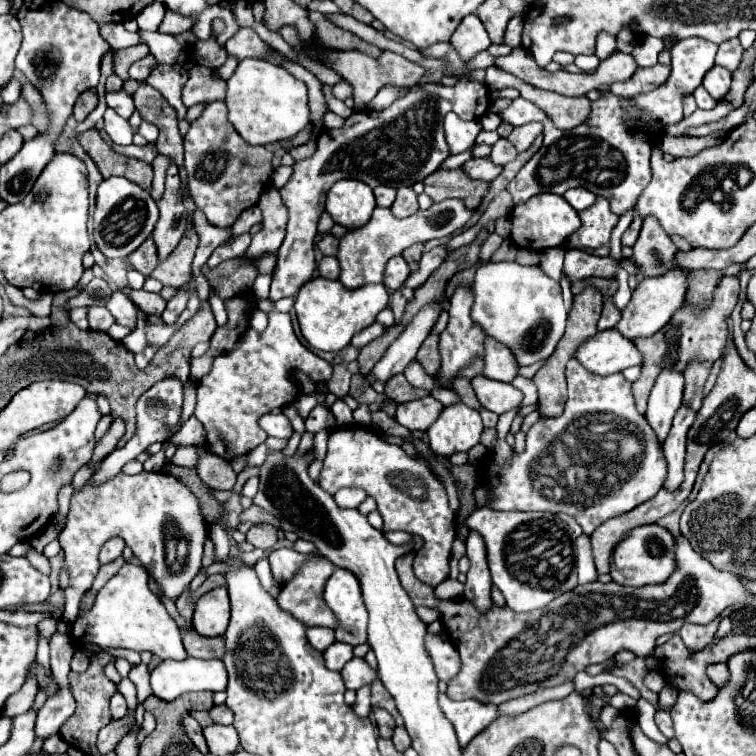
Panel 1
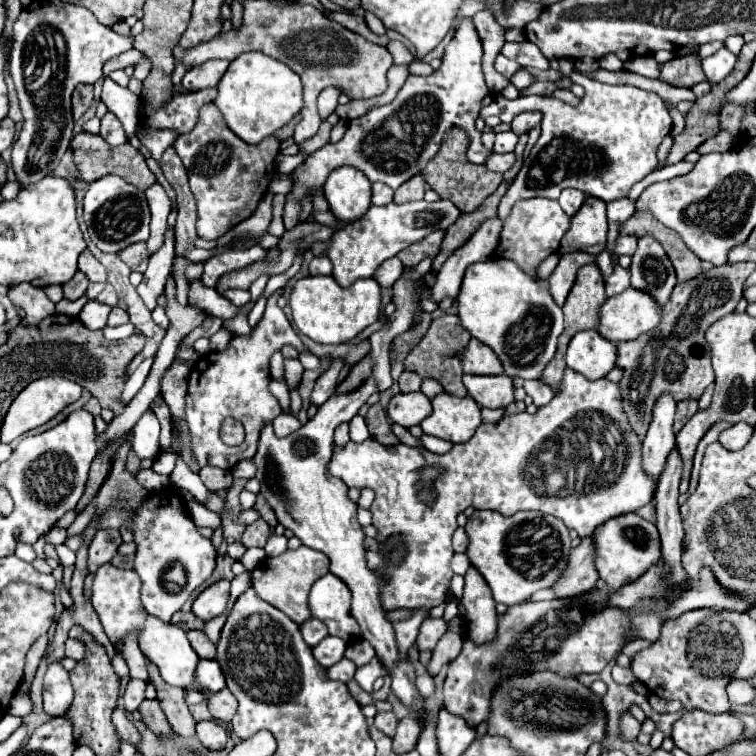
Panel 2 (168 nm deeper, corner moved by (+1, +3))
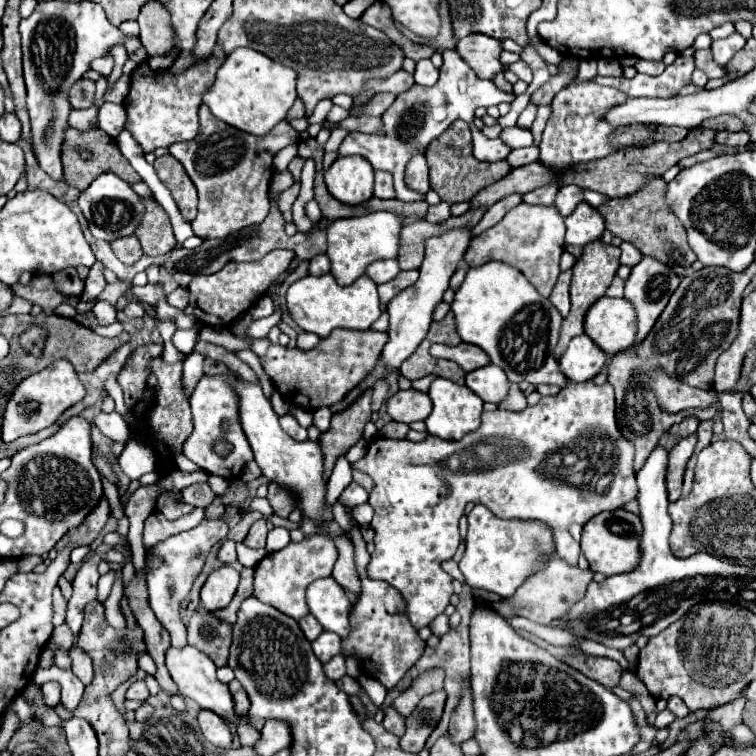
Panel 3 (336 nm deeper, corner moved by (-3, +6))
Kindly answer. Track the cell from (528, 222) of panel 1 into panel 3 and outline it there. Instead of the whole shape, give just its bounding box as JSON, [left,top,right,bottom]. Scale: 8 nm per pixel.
[464,202,564,298]

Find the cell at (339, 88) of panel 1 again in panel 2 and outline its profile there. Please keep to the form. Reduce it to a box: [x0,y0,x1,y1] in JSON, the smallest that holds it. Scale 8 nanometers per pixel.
[318,89,338,119]

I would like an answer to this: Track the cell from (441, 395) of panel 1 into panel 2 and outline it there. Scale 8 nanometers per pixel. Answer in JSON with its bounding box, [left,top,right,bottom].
[420,379,442,397]

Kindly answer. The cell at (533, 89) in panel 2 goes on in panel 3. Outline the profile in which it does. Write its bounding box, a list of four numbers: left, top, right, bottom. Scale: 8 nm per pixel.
[596,48,694,98]

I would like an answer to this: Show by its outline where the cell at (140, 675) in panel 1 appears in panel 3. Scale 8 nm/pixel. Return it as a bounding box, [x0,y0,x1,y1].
[126,680,150,700]

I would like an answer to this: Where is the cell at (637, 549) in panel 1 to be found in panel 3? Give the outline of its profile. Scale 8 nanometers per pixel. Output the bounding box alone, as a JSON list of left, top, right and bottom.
[580,508,642,576]

